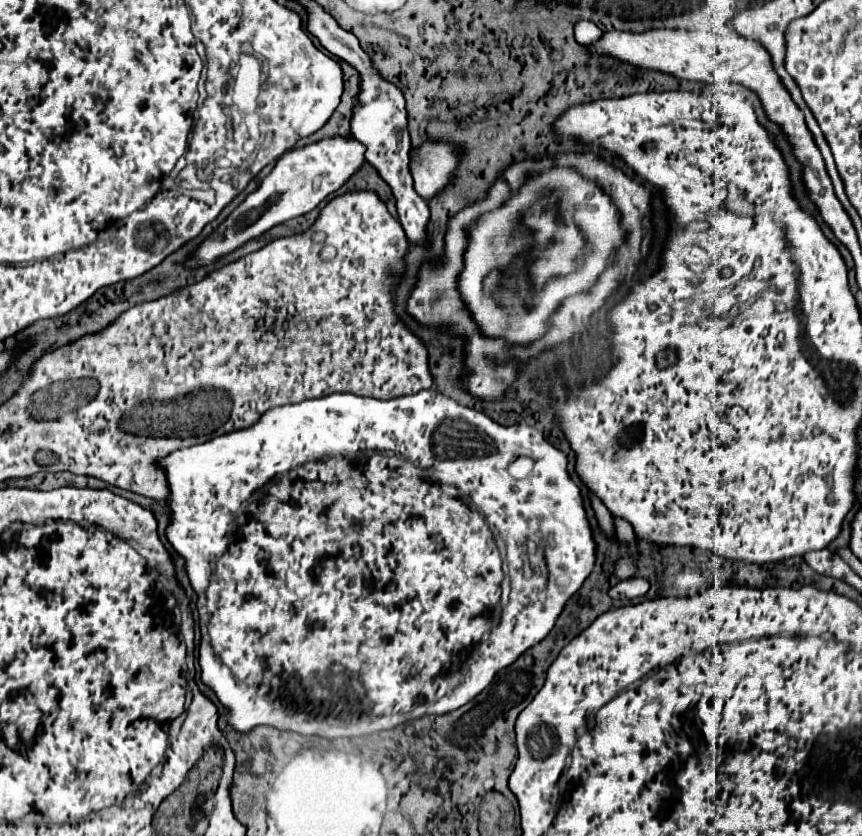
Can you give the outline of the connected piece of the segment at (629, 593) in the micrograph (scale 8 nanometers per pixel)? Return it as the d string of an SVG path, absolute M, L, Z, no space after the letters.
M641 577L619 581L615 587L611 587L609 595L611 599L637 599L643 597L649 591L649 581Z

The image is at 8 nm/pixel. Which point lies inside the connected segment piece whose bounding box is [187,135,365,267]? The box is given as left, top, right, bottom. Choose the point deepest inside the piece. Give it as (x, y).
(302, 178)

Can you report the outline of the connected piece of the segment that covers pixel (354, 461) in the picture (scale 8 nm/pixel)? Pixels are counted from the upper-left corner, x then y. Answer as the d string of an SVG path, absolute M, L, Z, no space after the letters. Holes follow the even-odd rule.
M419 391L415 395L397 397L389 401L365 399L365 397L357 397L349 393L335 393L323 399L301 401L297 405L273 407L265 411L255 425L247 429L231 431L227 435L215 437L195 447L177 449L169 457L165 457L161 465L165 465L165 471L167 471L167 481L171 489L169 505L173 511L173 517L171 517L173 521L165 533L167 533L169 543L175 547L175 551L181 557L185 557L187 575L198 597L196 607L199 612L201 631L199 646L201 680L215 691L219 701L229 709L231 713L229 725L241 733L247 733L255 725L273 725L277 729L295 731L301 735L321 735L327 739L355 737L355 735L375 733L381 729L391 729L409 719L421 717L423 713L435 713L435 711L449 713L453 709L459 709L461 705L471 701L477 693L481 693L493 681L497 671L509 667L521 653L525 653L529 647L539 643L553 629L565 601L583 585L585 577L591 573L595 565L595 543L593 543L591 527L583 509L581 491L567 475L565 453L561 453L551 443L547 443L543 435L529 425L509 425L509 427L499 425L493 419L489 419L485 413L459 405L457 401L435 391L433 393ZM519 455L529 455L535 461L529 485L527 481L513 479L507 473L509 463L513 463ZM491 531L499 531L499 537L507 545L507 563L509 563L509 579L511 579L509 603L501 611L495 627L493 627L493 611L487 605L489 601L485 603L481 601L481 589L499 589L497 581L503 579L501 557L499 557L499 549L495 543L495 535ZM537 533L541 535L541 541L545 545L545 563L549 569L547 587L541 595L537 593L537 583L531 581L535 567L533 567L533 557L529 555L529 547L527 547L527 541L537 543Z

